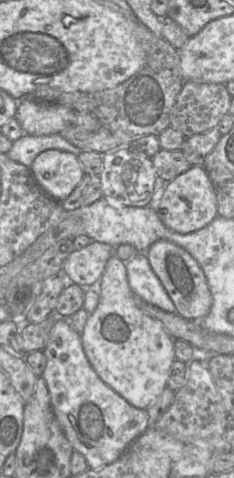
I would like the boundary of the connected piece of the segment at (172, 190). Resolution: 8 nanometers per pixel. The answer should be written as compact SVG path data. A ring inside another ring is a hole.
M193 166L168 182L156 212L167 228L181 234L198 231L218 217L216 193L204 167Z

